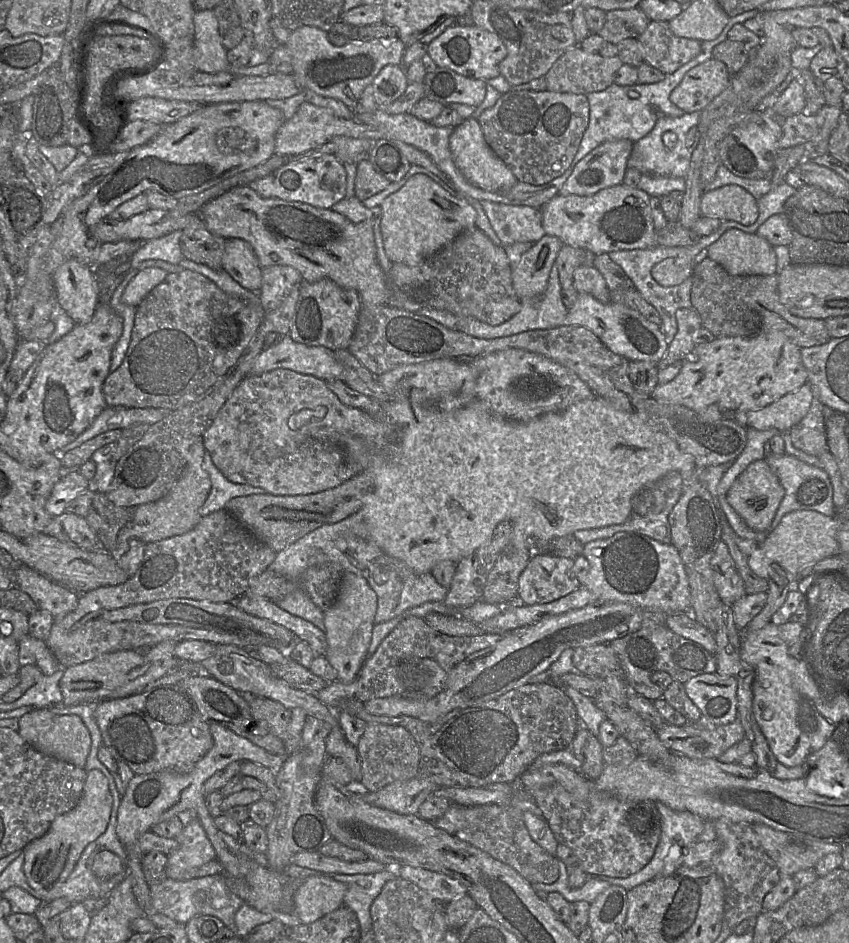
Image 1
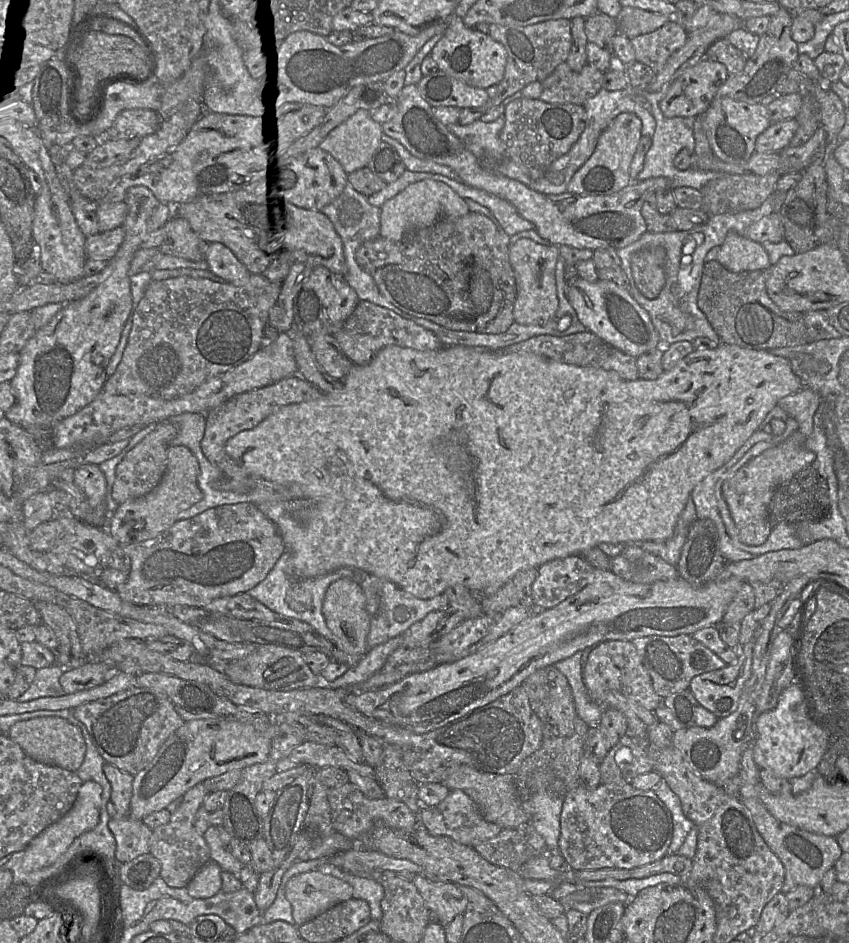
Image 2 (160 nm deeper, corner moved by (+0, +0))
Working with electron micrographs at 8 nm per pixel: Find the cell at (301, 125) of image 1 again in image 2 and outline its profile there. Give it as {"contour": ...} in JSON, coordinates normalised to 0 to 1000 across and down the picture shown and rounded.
{"contour":[[[476,90],[468,105],[462,108],[466,109],[468,120],[459,128],[449,131],[451,143],[466,147],[484,163],[497,170],[530,177],[547,195],[597,212],[616,231],[629,238],[631,245],[638,252],[651,260],[694,263],[697,265],[707,263],[723,263],[727,265],[737,262],[763,245],[763,238],[755,226],[756,217],[761,210],[777,200],[790,200],[790,192],[787,189],[770,188],[757,192],[744,191],[734,200],[716,207],[683,207],[671,204],[641,206],[623,199],[609,191],[568,176],[563,168],[550,158],[548,153],[511,123],[509,112],[496,102],[492,90]]]}

